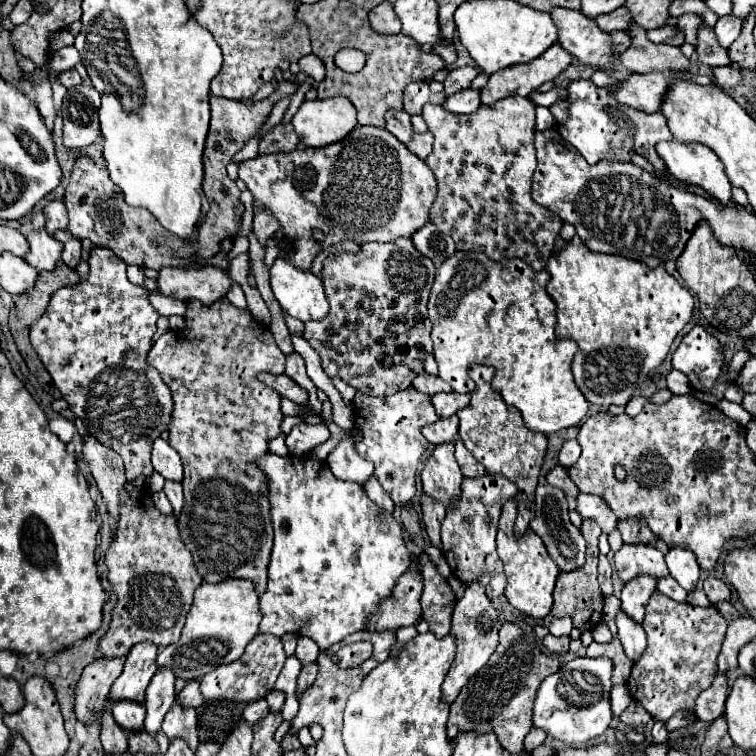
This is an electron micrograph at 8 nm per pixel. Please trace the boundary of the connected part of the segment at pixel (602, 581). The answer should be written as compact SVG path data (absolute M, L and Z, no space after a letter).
M599 555L599 585L603 595L611 595L613 593L613 585L611 585L611 567L607 557Z

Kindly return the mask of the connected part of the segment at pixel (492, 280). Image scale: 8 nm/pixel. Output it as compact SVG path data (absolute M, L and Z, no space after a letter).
M457 251L439 269L429 295L429 319L433 323L433 355L439 365L439 377L447 381L455 393L467 393L467 367L491 365L495 367L495 389L507 405L521 411L525 425L531 431L553 433L577 425L589 411L587 399L575 387L571 361L577 351L575 341L559 341L555 335L555 301L547 295L547 271L533 271L521 259L507 259L503 263L491 261L483 253Z

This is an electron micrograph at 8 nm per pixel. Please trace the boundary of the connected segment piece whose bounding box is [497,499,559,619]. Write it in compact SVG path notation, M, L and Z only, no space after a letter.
M511 499L503 505L499 531L497 531L497 553L503 561L505 575L507 575L505 597L521 613L543 619L549 615L553 607L553 587L559 575L559 567L555 567L555 561L547 555L543 541L535 533L527 533L523 539L515 539L513 535L515 519L517 519L517 503Z

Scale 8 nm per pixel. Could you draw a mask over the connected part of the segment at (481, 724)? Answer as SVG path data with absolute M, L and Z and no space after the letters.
M505 623L499 629L499 637L499 645L487 665L467 681L467 687L461 689L459 697L451 705L447 729L451 743L459 733L467 731L477 735L495 733L503 749L507 749L511 755L519 755L523 751L523 739L533 727L531 709L535 691L543 677L555 673L561 663L555 659L555 655L543 651L541 641L535 635L525 633L513 623Z

